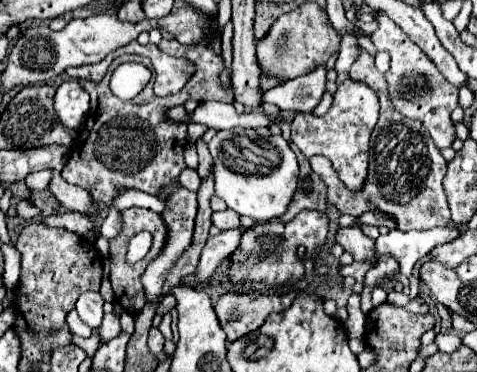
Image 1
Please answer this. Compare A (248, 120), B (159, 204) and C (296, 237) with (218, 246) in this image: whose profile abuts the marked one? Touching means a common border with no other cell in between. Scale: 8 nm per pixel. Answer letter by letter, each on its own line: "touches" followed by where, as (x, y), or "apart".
A: apart
B: apart
C: touches (239, 243)

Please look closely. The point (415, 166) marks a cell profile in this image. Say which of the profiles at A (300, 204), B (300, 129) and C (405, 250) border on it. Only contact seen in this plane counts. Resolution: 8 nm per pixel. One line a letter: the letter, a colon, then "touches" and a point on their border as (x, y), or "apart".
A: touches (319, 178)
B: touches (368, 142)
C: touches (423, 229)

